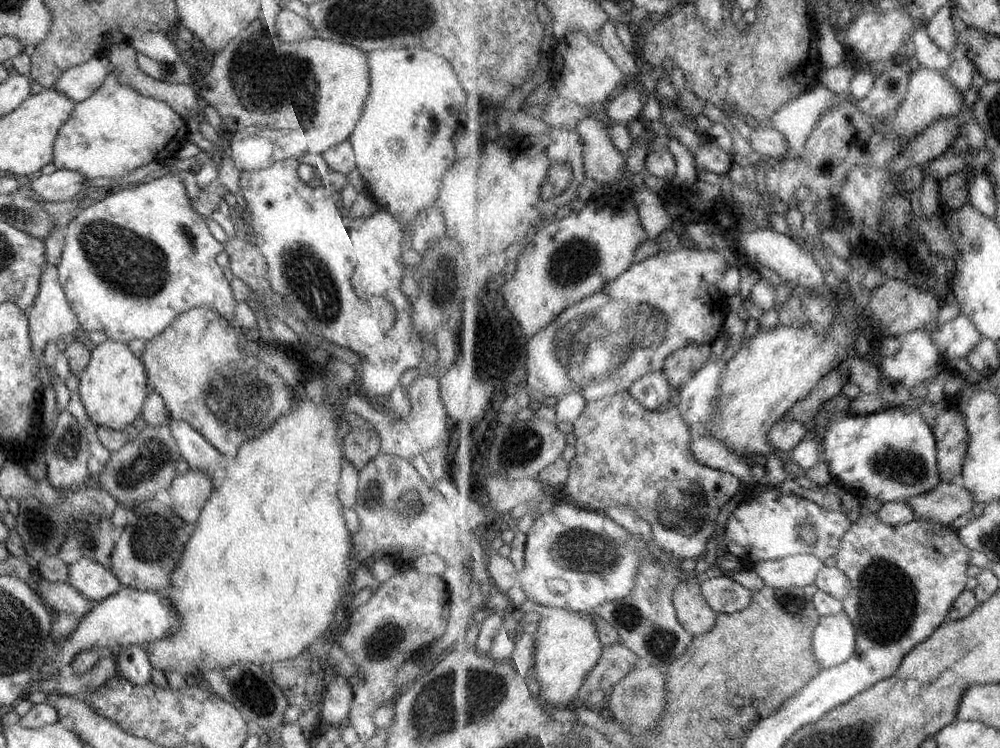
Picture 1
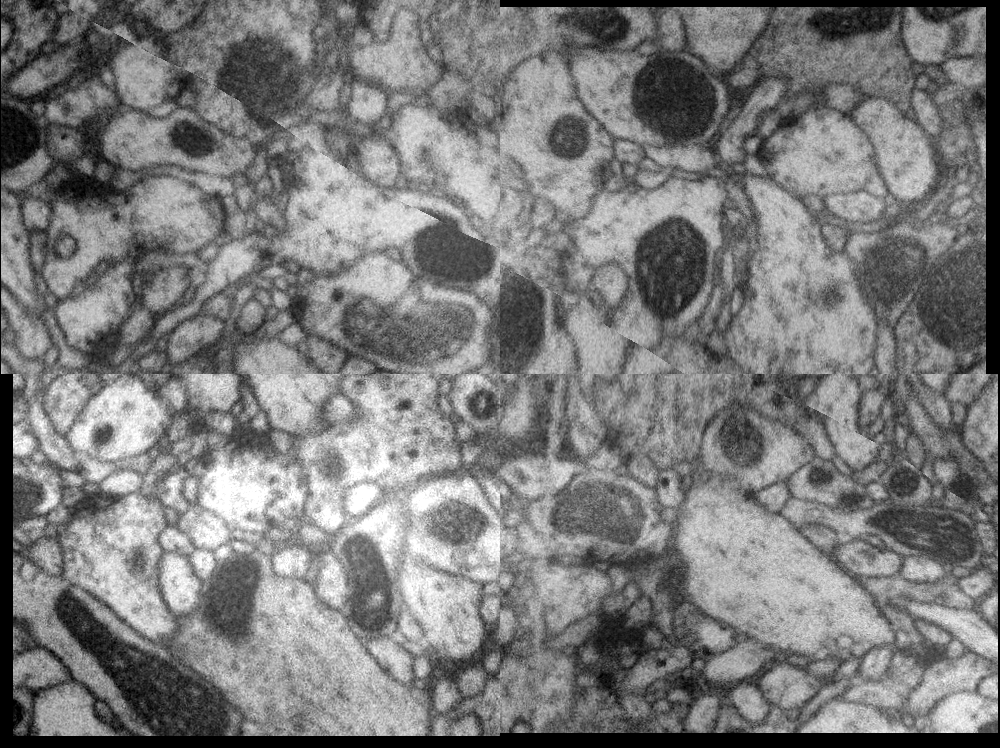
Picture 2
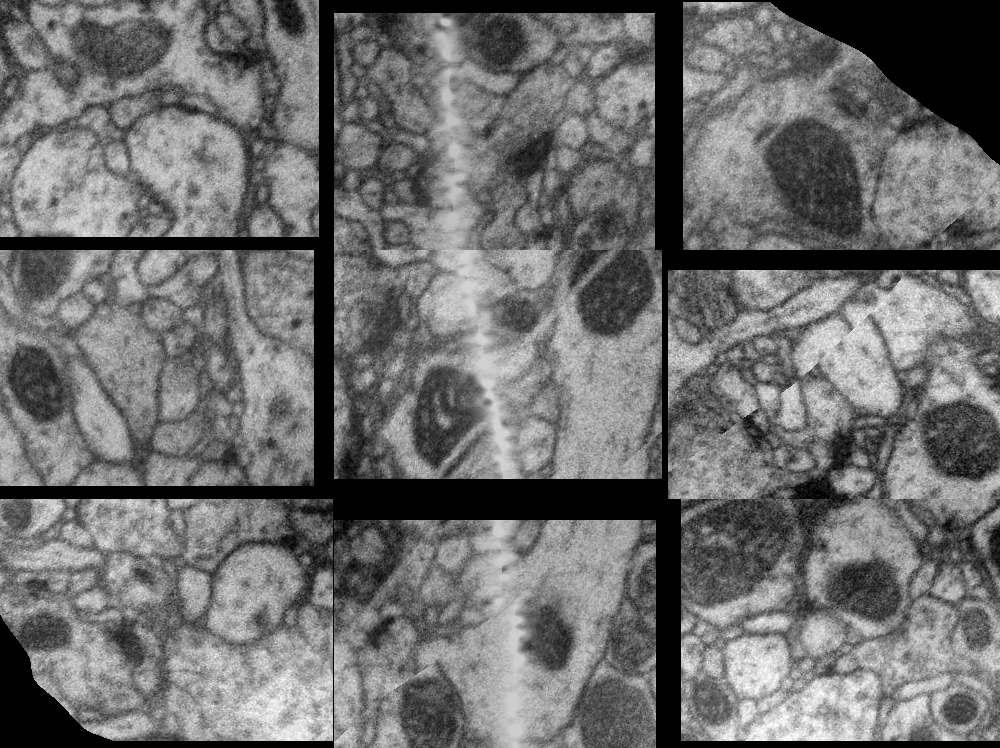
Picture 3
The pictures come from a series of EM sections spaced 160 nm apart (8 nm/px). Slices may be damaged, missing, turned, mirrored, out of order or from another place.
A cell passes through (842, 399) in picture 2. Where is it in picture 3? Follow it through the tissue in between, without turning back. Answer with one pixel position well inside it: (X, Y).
(756, 666)

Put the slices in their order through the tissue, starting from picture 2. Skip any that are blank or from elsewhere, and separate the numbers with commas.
2, 1, 3

